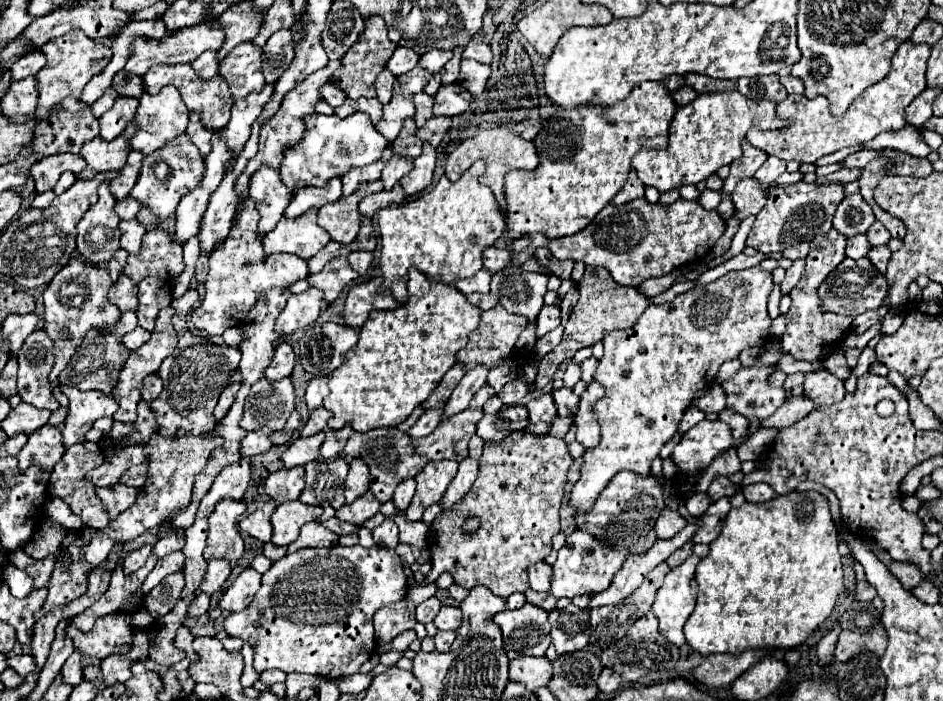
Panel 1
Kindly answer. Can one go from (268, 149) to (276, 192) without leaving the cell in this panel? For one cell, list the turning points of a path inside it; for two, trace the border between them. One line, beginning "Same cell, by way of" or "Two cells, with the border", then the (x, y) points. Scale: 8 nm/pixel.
Two cells, with the border (249, 195), (248, 183), (250, 182), (251, 176), (261, 166), (267, 165), (279, 169)

